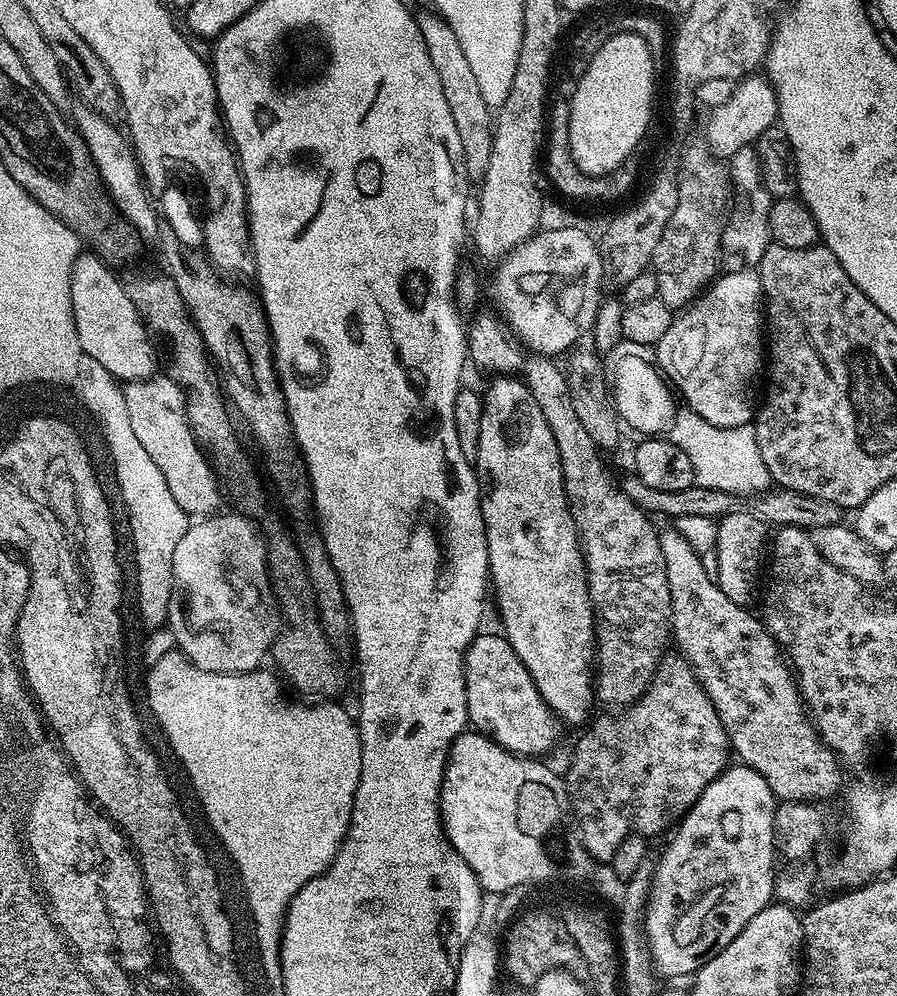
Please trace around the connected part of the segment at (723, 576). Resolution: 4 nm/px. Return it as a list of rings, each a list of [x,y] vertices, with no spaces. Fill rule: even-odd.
[[[741,510],[732,512],[728,515],[719,517],[718,523],[715,525],[716,530],[716,547],[714,549],[714,557],[716,556],[716,568],[714,564],[714,579],[719,584],[722,594],[726,594],[726,598],[730,598],[730,602],[738,602],[738,606],[746,609],[753,607],[752,603],[757,603],[758,592],[756,596],[756,587],[761,587],[762,576],[760,580],[760,559],[766,556],[766,541],[770,536],[770,528],[767,523],[758,517],[752,510]]]

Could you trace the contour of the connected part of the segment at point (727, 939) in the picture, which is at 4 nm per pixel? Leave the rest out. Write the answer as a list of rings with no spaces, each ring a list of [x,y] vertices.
[[[736,762],[725,768],[718,778],[714,778],[714,782],[710,782],[710,786],[706,786],[706,790],[702,790],[698,802],[694,802],[694,806],[688,809],[677,823],[681,824],[677,826],[676,833],[673,834],[672,841],[668,844],[668,849],[661,854],[660,861],[654,864],[651,888],[648,892],[647,905],[643,912],[642,921],[646,947],[652,963],[655,965],[655,970],[661,977],[691,977],[702,965],[710,962],[710,958],[714,958],[719,952],[726,950],[726,946],[730,946],[730,942],[734,942],[734,938],[738,938],[738,934],[742,934],[742,930],[750,922],[750,918],[754,918],[754,914],[758,914],[763,908],[773,903],[776,891],[776,873],[778,871],[778,865],[776,865],[776,856],[778,860],[778,841],[776,839],[777,803],[778,797],[770,790],[766,778],[762,778],[762,774],[758,774],[758,770]]]

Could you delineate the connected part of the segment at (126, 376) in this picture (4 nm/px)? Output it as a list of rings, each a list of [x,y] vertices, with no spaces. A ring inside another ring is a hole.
[[[84,250],[74,262],[74,270],[70,274],[74,326],[78,330],[80,348],[89,361],[98,364],[107,375],[116,377],[120,382],[151,380],[157,375],[158,368],[156,368],[156,348],[152,345],[153,337],[150,335],[150,329],[141,320],[138,310],[134,310],[134,302],[130,302],[121,277],[116,277],[107,267],[111,268],[97,253]]]

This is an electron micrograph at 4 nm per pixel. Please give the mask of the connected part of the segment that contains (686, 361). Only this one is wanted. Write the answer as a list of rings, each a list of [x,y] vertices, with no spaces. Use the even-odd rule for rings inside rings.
[[[725,271],[695,303],[683,309],[683,311],[673,319],[670,330],[666,330],[666,334],[662,334],[662,338],[654,346],[654,352],[656,352],[656,356],[654,355],[656,367],[660,369],[664,379],[667,380],[669,385],[678,393],[679,399],[691,408],[694,414],[701,415],[706,422],[710,422],[714,426],[722,426],[723,428],[752,424],[758,407],[758,388],[756,392],[756,383],[758,383],[759,380],[761,383],[762,369],[766,364],[766,305],[764,303],[764,291],[760,285],[759,271]]]

